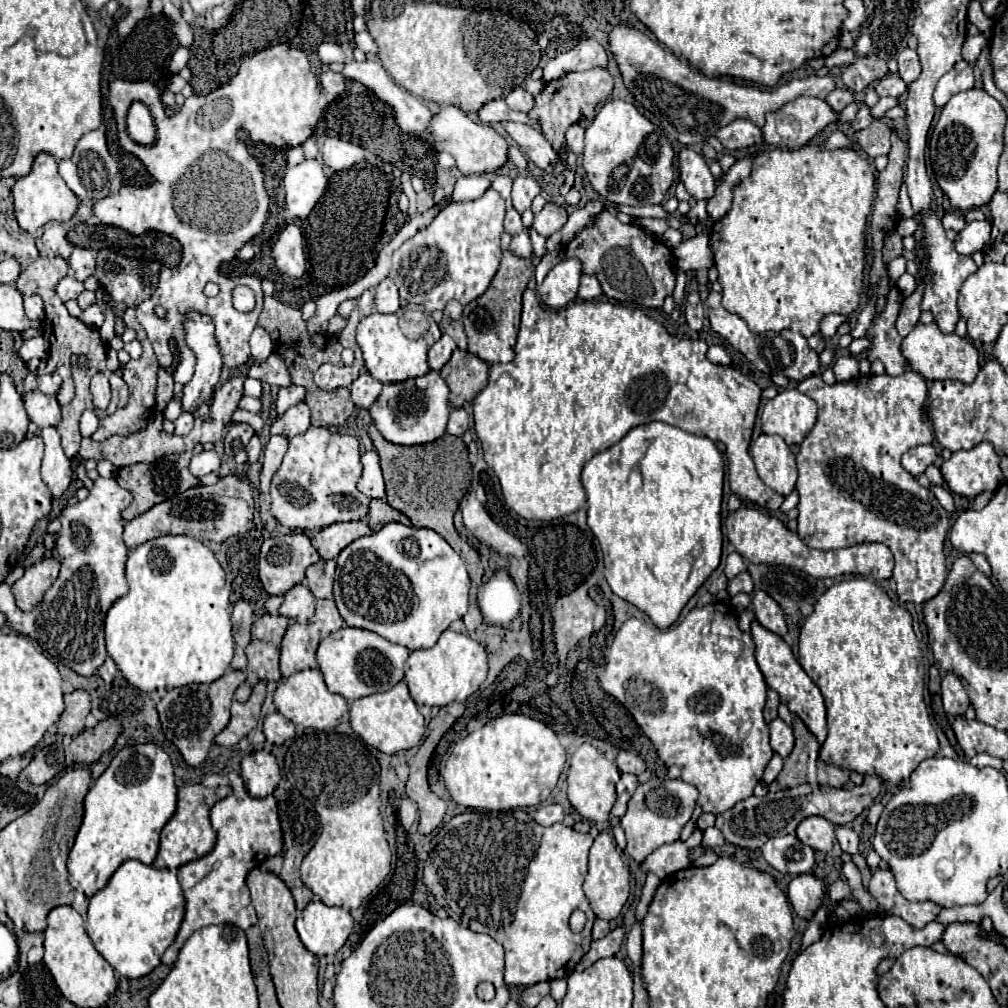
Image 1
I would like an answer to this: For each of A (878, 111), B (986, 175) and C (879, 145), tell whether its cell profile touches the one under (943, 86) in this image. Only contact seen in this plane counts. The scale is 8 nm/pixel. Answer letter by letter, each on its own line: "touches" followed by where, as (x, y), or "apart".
A: apart
B: touches (956, 94)
C: apart

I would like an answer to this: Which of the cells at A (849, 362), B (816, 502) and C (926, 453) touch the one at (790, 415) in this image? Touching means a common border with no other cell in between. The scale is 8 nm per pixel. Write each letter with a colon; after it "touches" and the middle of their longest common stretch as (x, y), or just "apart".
A: apart
B: touches (816, 412)
C: apart

